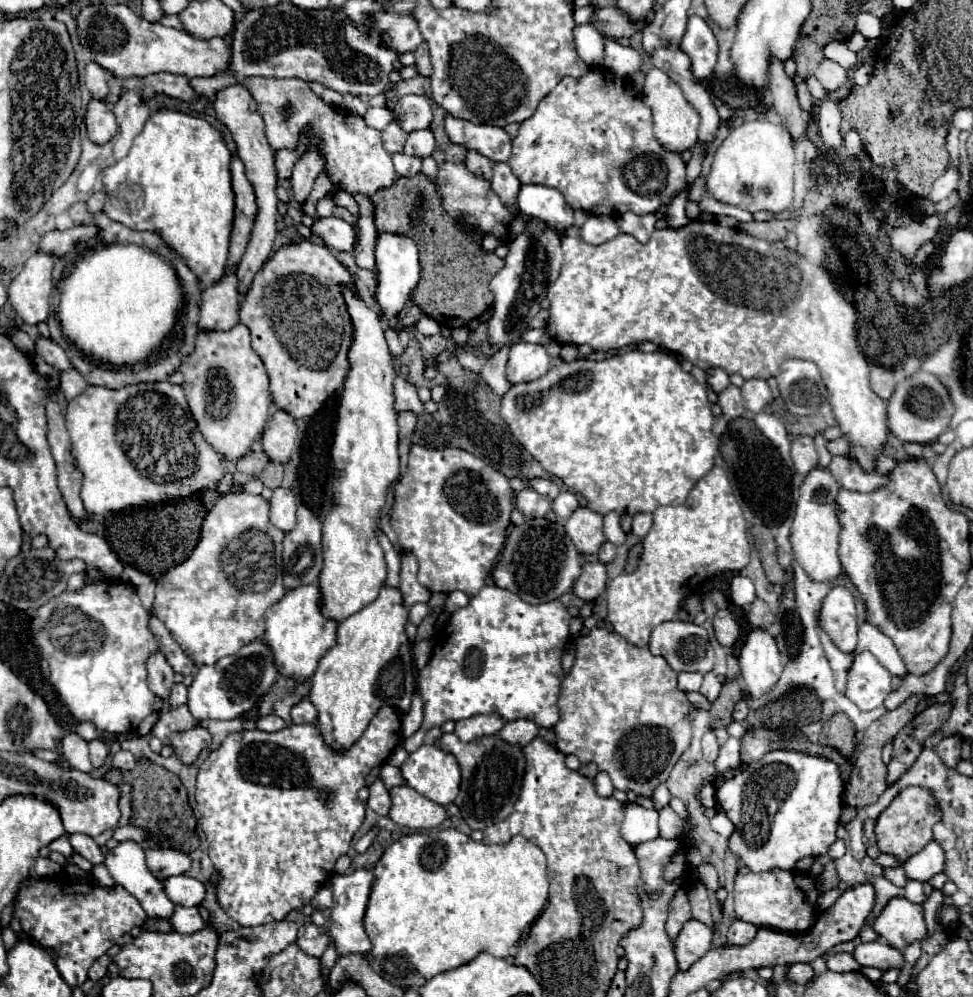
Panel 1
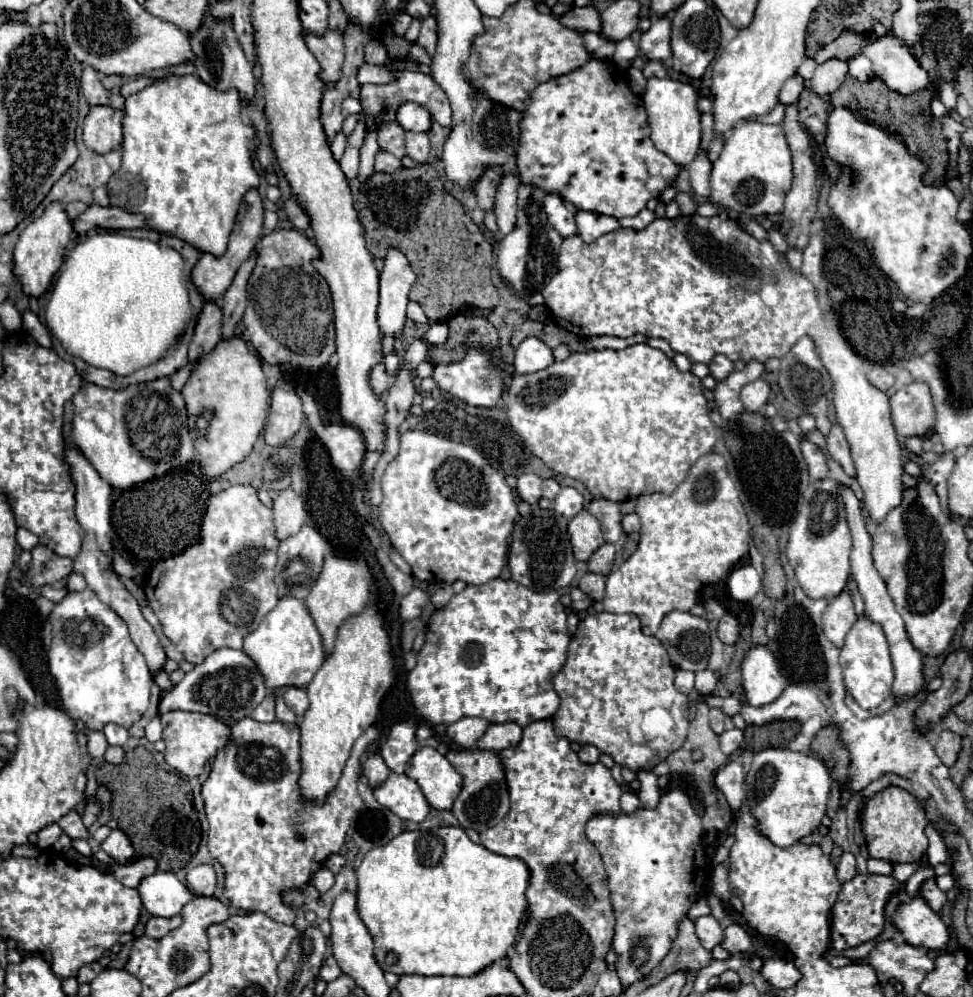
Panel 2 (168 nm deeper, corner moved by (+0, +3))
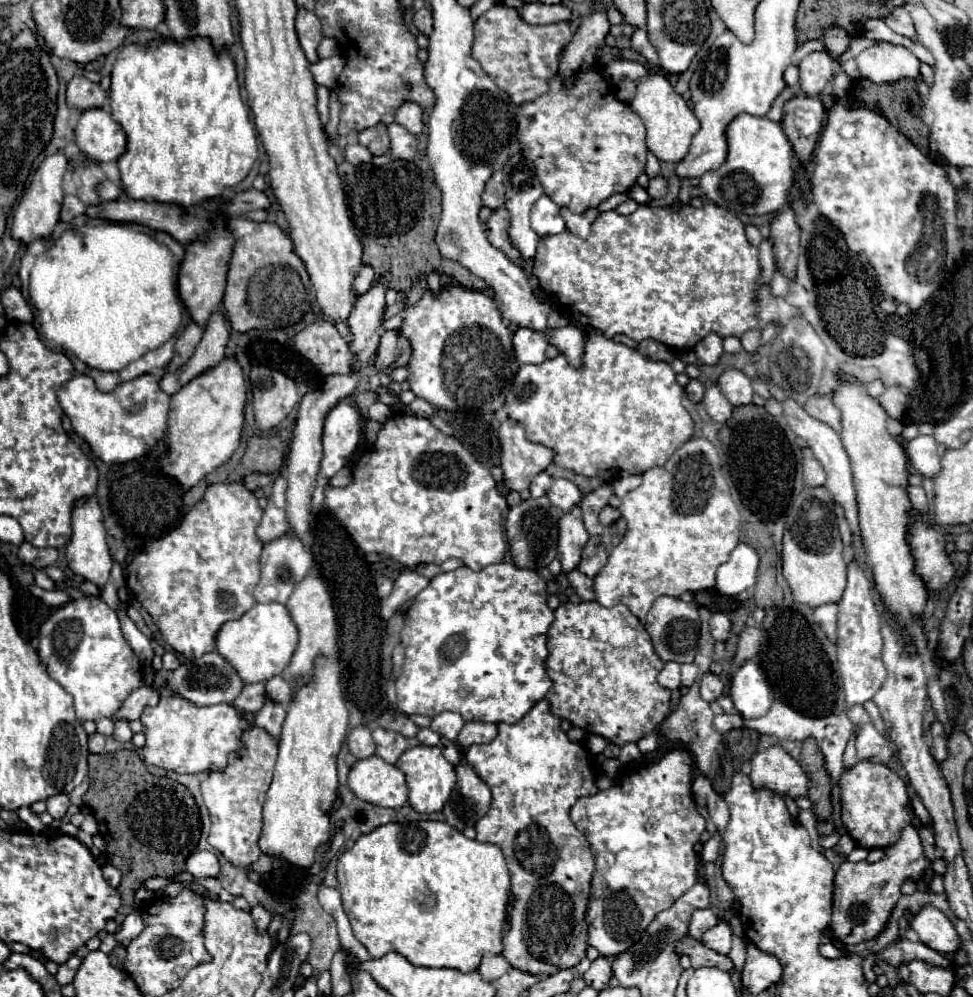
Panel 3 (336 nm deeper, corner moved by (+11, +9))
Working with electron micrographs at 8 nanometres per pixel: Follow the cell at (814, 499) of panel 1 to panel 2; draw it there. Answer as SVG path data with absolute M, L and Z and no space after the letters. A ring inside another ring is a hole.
M820 479L806 487L804 503L800 513L796 515L790 533L786 555L790 565L794 567L796 579L804 593L812 599L828 599L844 591L844 585L850 577L850 551L852 551L852 537L846 523L844 501L840 493L840 485L834 479Z

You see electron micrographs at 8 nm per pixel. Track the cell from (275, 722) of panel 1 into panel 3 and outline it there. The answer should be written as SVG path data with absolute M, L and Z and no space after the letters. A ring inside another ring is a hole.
M253 683L253 685L245 685L243 691L239 693L239 697L235 699L235 707L245 711L245 713L257 713L263 703L267 701L265 697L265 683Z

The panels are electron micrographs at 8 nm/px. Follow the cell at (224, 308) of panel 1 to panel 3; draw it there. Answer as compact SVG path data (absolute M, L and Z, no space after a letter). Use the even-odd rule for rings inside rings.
M191 323L187 325L187 329L177 337L175 341L175 355L171 359L171 363L165 367L165 373L171 373L171 371L177 371L183 363L187 363L187 359L193 355L197 343L201 341L201 335L203 335L203 329L197 325L197 323Z

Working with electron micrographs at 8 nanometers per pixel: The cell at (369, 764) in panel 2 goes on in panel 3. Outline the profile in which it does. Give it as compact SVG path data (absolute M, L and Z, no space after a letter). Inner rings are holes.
M359 725L359 727L353 727L349 731L349 737L347 737L347 745L349 745L349 751L355 755L355 757L371 757L375 755L375 743L373 743L373 737L371 737L371 729L367 725Z

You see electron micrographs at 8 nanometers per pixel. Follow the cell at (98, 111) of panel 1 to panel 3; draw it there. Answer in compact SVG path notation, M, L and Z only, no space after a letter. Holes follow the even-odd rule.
M89 109L81 113L75 137L83 157L97 163L117 161L127 149L125 131L103 109Z

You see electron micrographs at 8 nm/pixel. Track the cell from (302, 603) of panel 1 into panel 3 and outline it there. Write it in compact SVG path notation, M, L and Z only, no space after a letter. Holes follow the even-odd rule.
M255 603L241 619L227 621L215 635L215 651L235 667L243 683L267 681L281 675L297 647L297 627L281 603Z

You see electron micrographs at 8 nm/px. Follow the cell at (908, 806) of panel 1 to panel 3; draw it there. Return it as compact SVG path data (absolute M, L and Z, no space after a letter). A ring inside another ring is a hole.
M857 761L851 769L845 769L839 779L841 791L841 821L847 827L853 841L863 849L885 849L893 845L903 827L911 823L909 797L905 781L883 763Z

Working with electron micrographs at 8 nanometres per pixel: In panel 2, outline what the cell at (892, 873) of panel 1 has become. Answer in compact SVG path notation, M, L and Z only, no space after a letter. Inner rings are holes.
M870 859L868 861L868 871L874 875L892 875L892 865L888 861L880 859Z

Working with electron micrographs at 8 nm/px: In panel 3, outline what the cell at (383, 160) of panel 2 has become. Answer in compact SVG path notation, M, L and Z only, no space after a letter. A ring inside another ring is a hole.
M347 145L343 151L343 157L351 165L361 165L361 163L367 163L371 159L371 153L363 145Z

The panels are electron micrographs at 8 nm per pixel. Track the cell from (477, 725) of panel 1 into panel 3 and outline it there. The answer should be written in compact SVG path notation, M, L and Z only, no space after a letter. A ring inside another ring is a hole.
M445 711L445 713L439 713L439 715L433 717L433 721L431 721L431 731L443 735L443 737L449 739L449 741L455 741L463 725L465 725L465 721L463 721L457 713Z

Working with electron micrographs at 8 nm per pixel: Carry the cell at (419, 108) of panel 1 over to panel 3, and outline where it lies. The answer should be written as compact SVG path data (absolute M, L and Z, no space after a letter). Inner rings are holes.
M403 103L397 111L395 123L403 125L413 135L419 135L423 129L423 109L417 103Z

